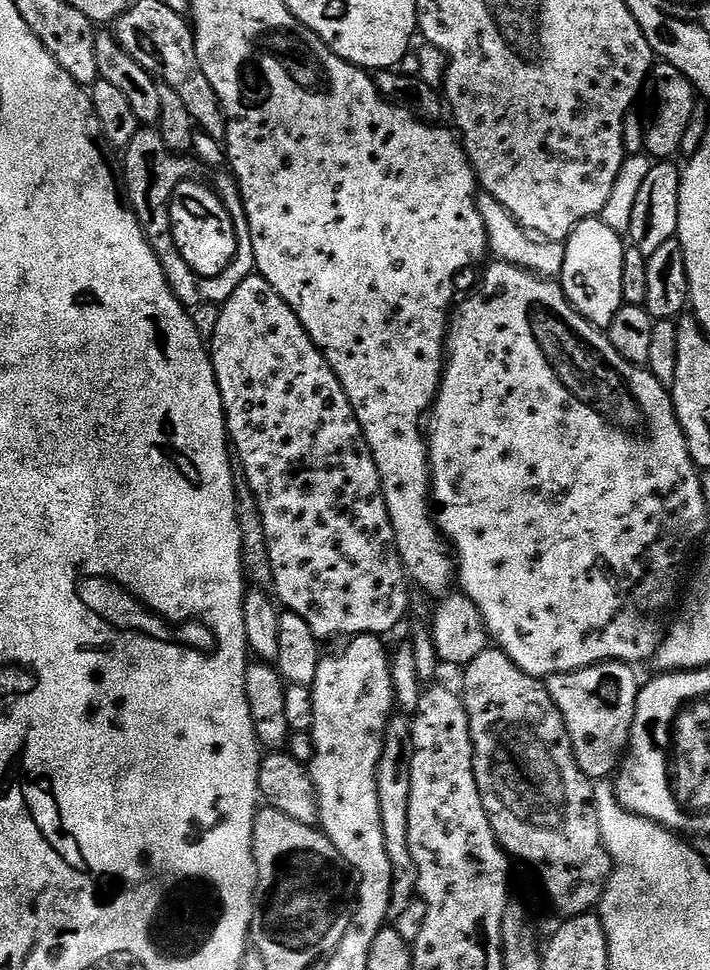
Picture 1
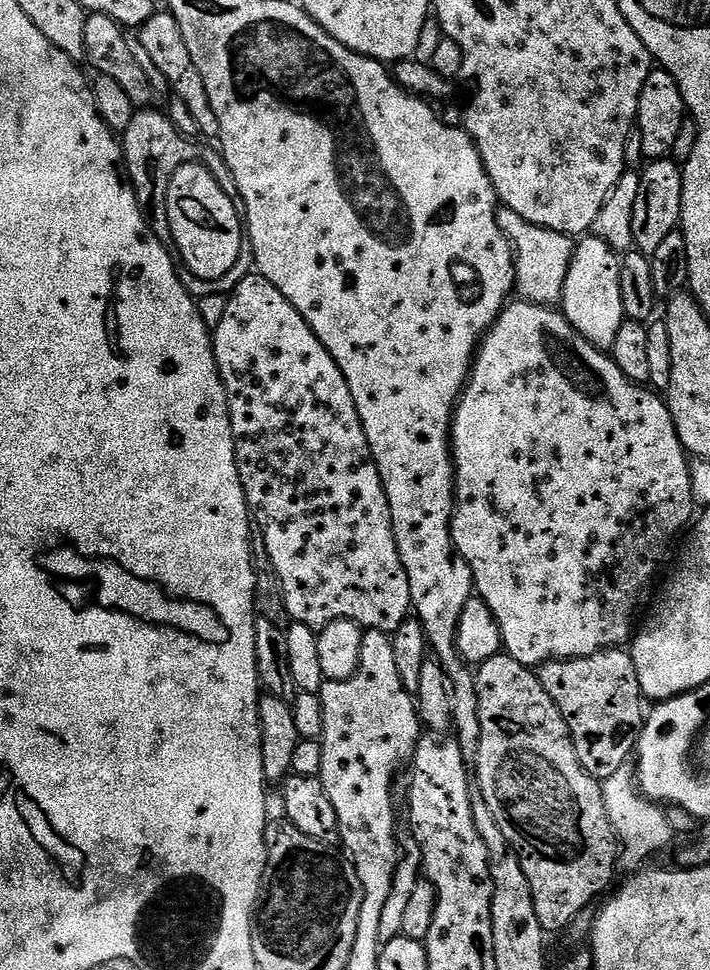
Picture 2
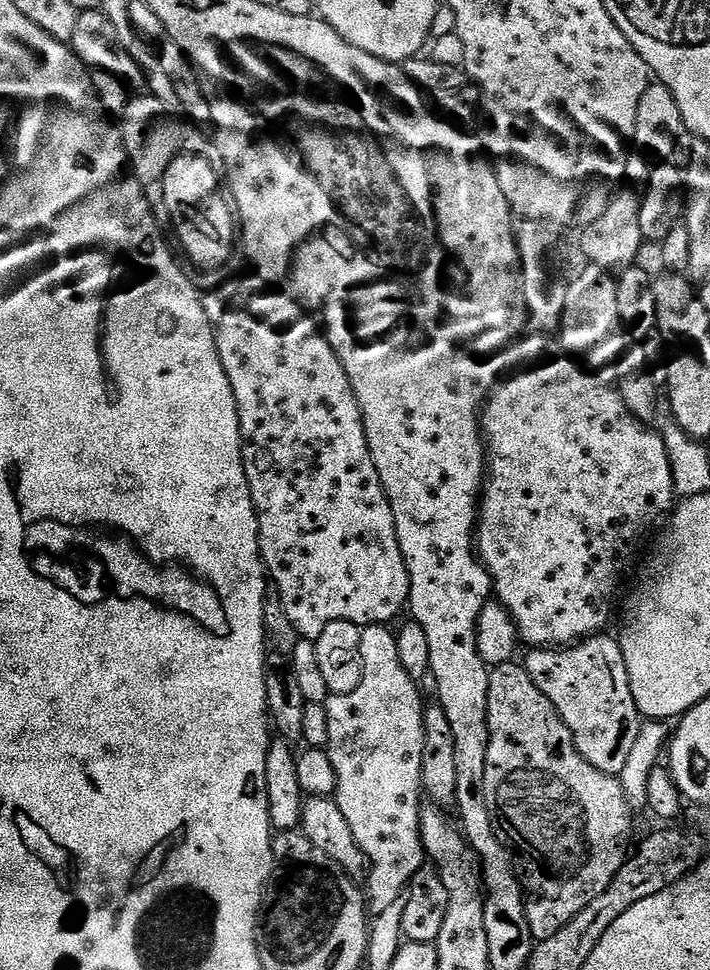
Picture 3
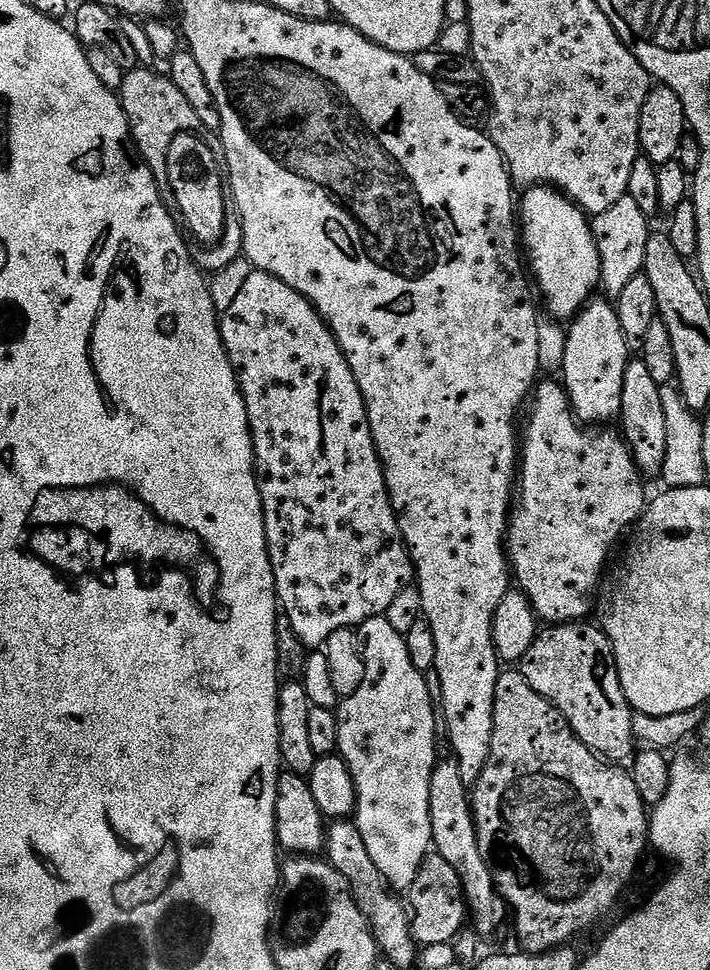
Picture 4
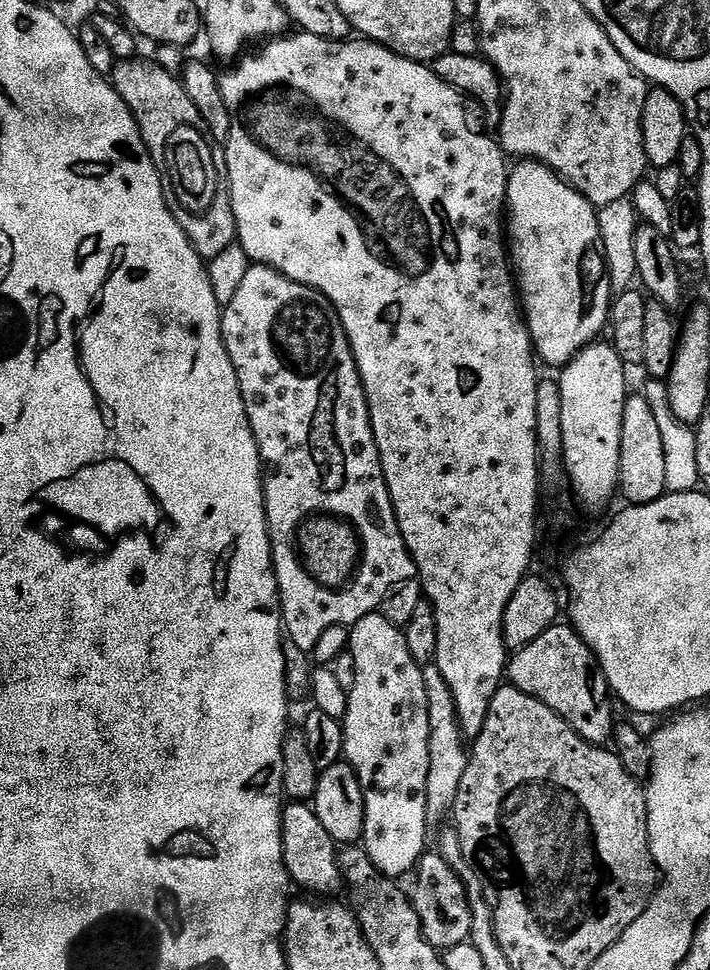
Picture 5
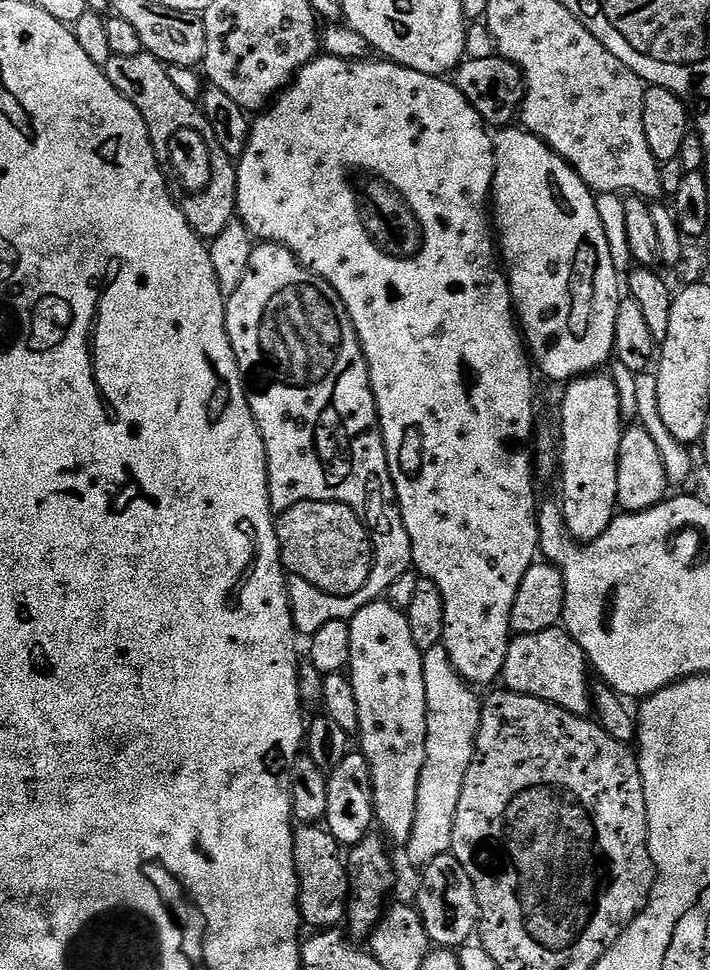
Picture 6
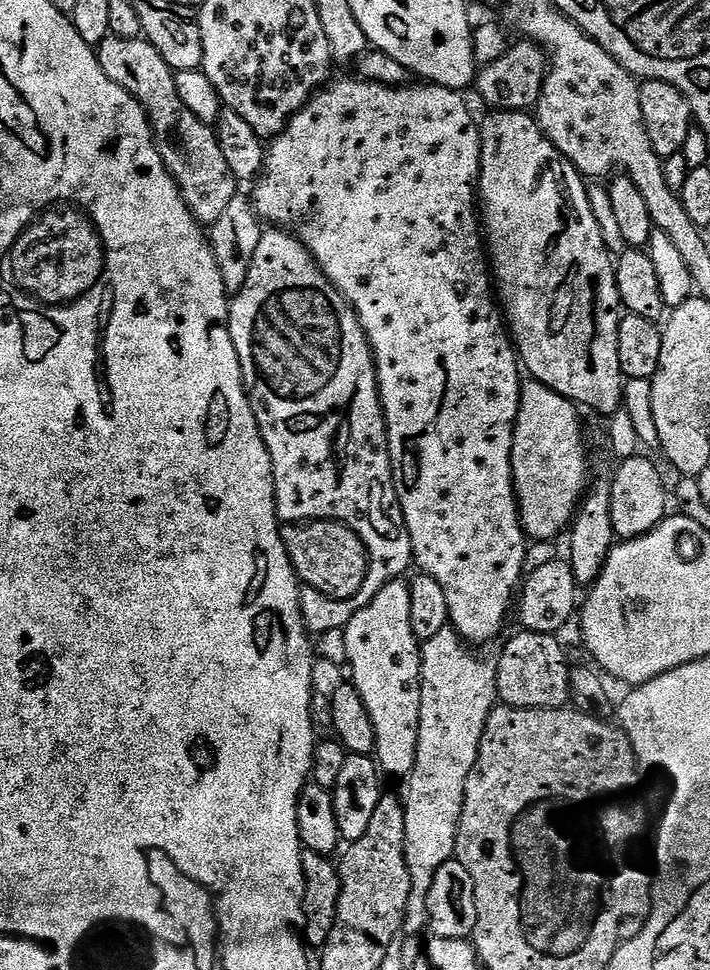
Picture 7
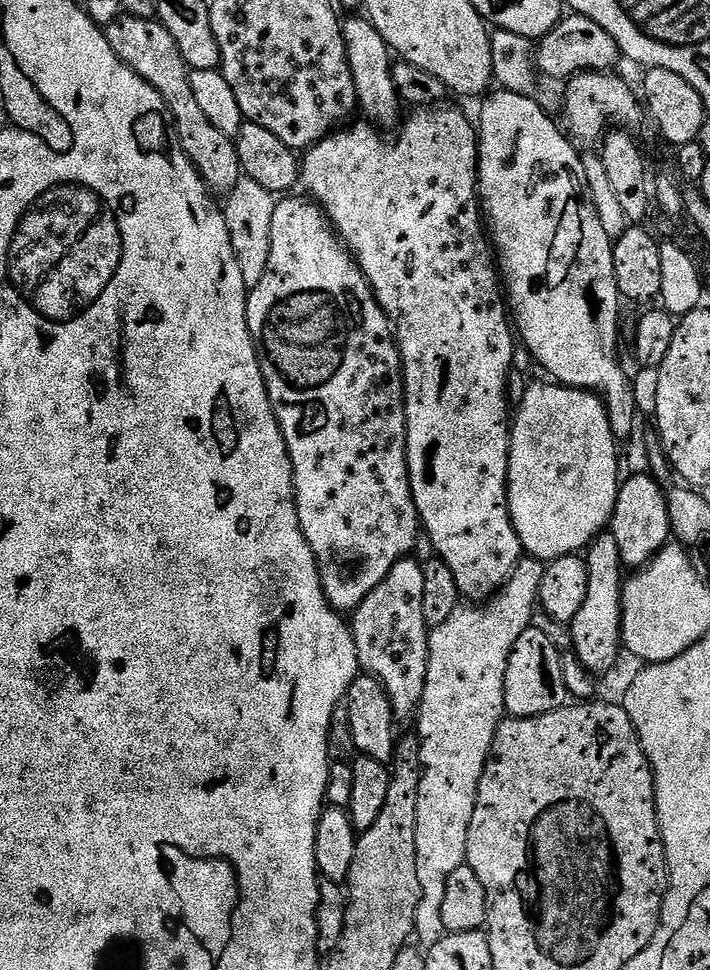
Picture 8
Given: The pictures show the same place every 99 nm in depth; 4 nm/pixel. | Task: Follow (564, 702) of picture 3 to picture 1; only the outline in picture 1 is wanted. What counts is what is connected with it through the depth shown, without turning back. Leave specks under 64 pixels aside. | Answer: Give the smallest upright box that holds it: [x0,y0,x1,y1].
[546,662,642,782]

